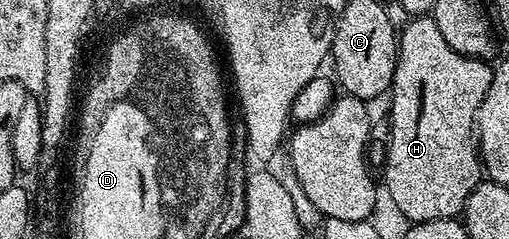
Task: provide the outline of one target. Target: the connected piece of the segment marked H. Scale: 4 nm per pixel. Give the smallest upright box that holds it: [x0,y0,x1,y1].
[385,16,493,223]

